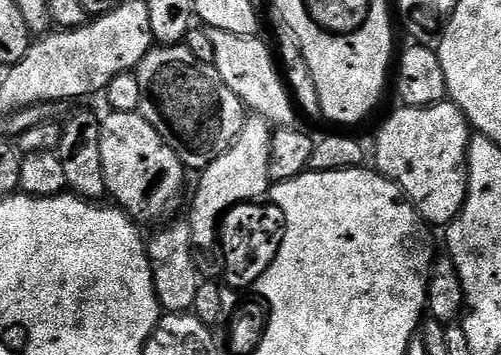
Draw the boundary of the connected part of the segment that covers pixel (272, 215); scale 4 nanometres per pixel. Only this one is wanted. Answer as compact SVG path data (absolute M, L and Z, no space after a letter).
M259 206L233 207L220 221L218 250L224 257L222 279L225 284L228 282L236 290L236 293L243 292L240 291L243 287L244 290L251 289L256 284L258 277L262 277L262 273L266 273L266 269L270 269L280 248L282 234L280 212L275 209L259 211L256 207Z

